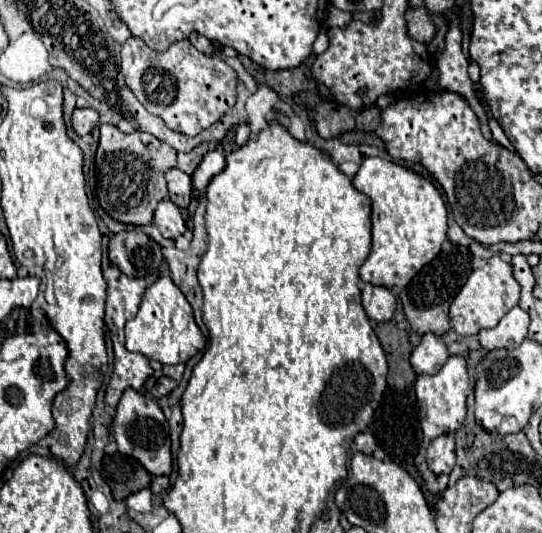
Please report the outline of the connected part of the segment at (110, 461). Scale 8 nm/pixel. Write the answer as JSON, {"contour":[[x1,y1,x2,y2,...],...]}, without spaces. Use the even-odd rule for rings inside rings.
{"contour":[[118,452,110,458,104,456,102,478,112,488,112,496,116,500,126,500,126,496,148,488,152,482,152,476,148,474,148,470,144,470,144,466,140,466,140,462]]}

